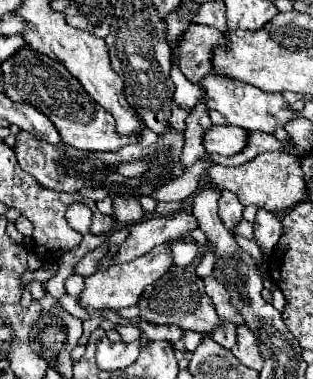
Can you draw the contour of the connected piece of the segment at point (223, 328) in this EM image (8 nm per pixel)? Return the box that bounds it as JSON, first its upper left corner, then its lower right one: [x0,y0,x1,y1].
[210,321,236,347]

